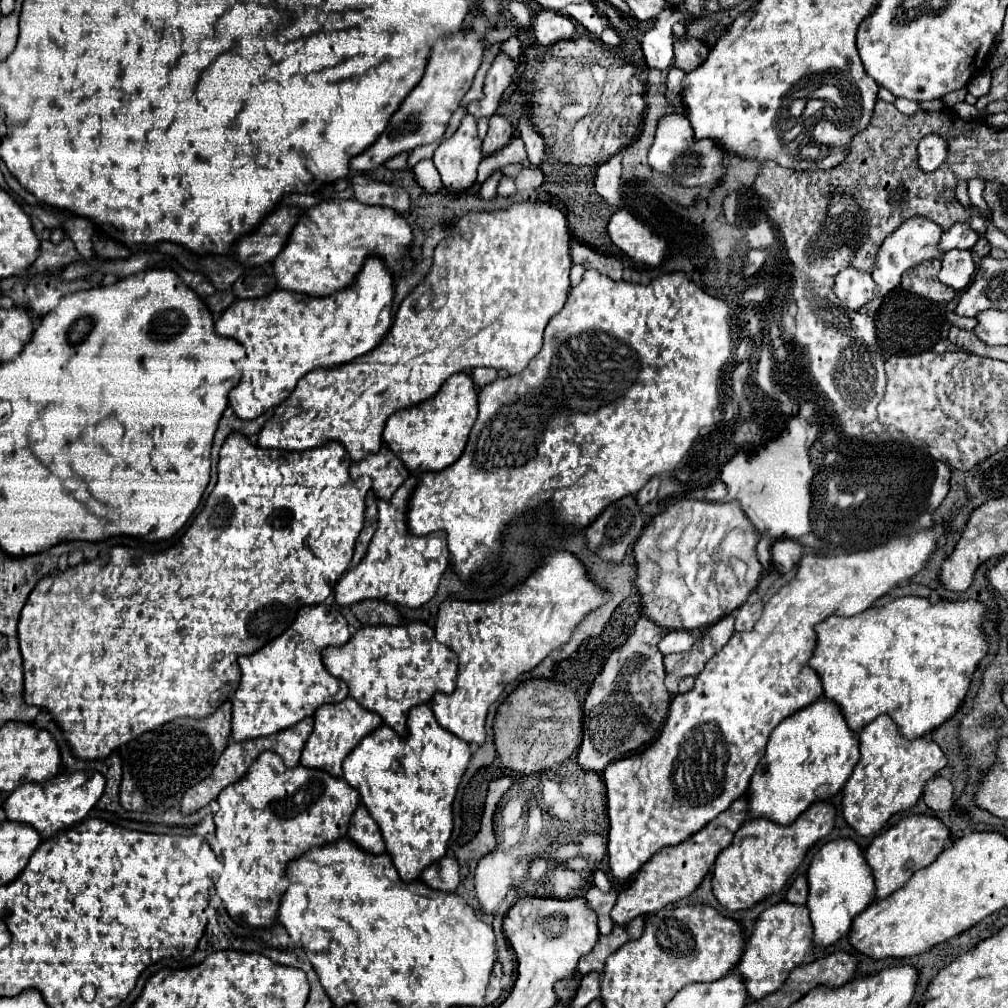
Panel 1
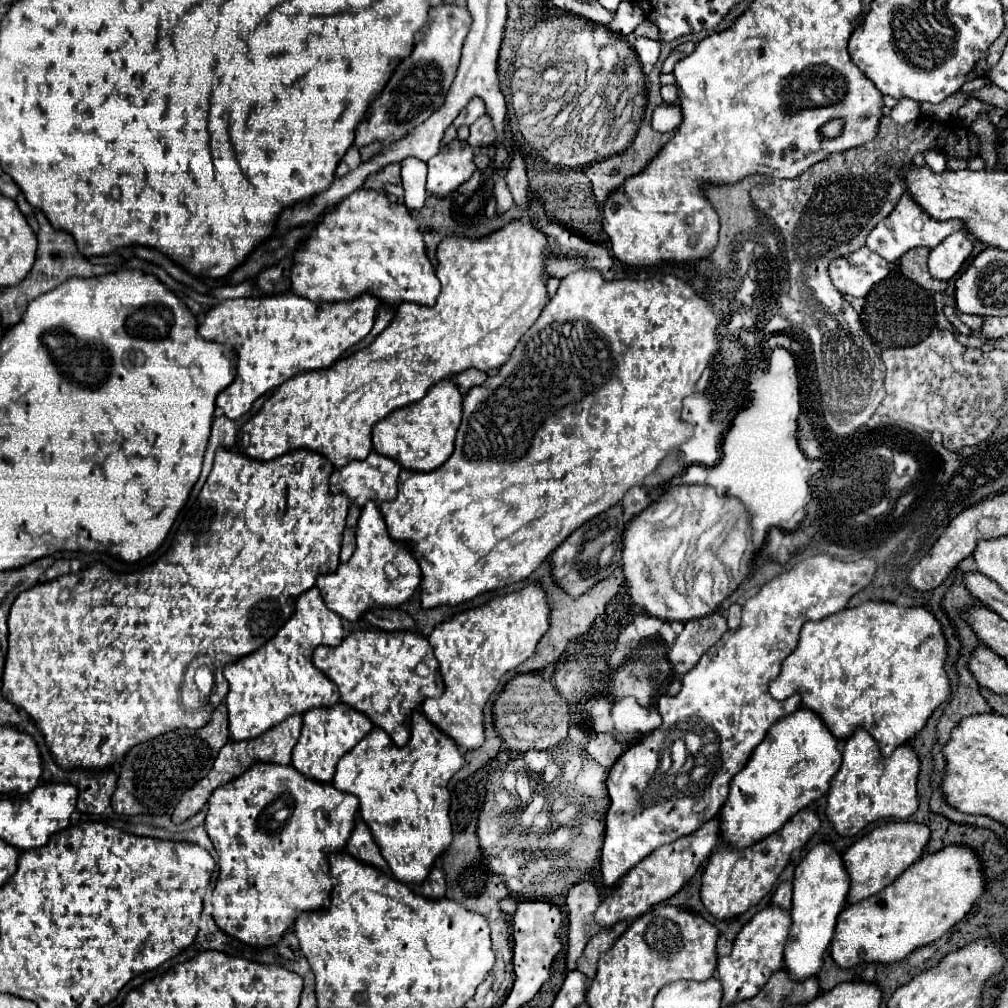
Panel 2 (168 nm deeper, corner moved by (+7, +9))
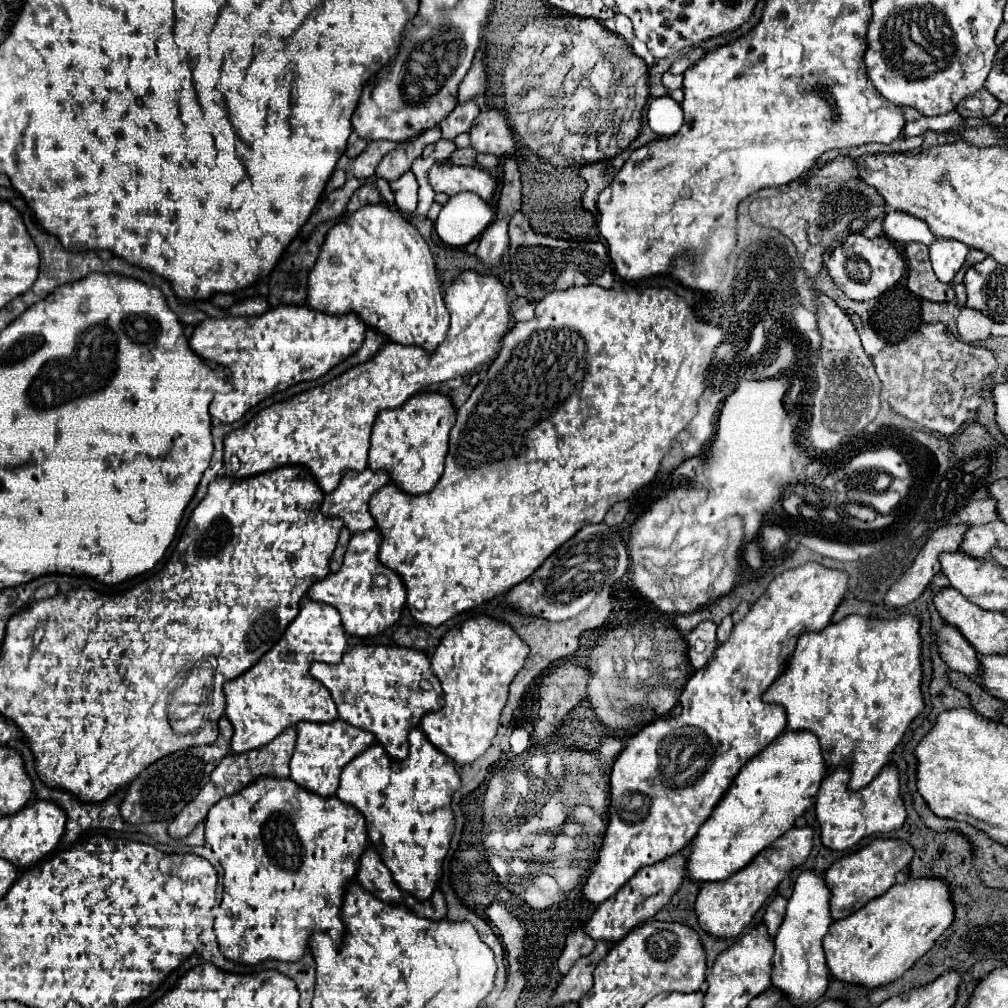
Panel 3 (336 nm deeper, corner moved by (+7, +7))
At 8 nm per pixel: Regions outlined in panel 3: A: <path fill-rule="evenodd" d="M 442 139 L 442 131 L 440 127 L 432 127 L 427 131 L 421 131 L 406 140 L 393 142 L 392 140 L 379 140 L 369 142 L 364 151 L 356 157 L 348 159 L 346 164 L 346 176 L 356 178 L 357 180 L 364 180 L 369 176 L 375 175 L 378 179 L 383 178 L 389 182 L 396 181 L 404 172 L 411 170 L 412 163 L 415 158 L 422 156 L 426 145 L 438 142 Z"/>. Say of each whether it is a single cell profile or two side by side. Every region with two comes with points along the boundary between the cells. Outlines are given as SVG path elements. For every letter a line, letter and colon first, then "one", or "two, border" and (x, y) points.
A: two, border (425, 133), (389, 152), (376, 166), (375, 174)

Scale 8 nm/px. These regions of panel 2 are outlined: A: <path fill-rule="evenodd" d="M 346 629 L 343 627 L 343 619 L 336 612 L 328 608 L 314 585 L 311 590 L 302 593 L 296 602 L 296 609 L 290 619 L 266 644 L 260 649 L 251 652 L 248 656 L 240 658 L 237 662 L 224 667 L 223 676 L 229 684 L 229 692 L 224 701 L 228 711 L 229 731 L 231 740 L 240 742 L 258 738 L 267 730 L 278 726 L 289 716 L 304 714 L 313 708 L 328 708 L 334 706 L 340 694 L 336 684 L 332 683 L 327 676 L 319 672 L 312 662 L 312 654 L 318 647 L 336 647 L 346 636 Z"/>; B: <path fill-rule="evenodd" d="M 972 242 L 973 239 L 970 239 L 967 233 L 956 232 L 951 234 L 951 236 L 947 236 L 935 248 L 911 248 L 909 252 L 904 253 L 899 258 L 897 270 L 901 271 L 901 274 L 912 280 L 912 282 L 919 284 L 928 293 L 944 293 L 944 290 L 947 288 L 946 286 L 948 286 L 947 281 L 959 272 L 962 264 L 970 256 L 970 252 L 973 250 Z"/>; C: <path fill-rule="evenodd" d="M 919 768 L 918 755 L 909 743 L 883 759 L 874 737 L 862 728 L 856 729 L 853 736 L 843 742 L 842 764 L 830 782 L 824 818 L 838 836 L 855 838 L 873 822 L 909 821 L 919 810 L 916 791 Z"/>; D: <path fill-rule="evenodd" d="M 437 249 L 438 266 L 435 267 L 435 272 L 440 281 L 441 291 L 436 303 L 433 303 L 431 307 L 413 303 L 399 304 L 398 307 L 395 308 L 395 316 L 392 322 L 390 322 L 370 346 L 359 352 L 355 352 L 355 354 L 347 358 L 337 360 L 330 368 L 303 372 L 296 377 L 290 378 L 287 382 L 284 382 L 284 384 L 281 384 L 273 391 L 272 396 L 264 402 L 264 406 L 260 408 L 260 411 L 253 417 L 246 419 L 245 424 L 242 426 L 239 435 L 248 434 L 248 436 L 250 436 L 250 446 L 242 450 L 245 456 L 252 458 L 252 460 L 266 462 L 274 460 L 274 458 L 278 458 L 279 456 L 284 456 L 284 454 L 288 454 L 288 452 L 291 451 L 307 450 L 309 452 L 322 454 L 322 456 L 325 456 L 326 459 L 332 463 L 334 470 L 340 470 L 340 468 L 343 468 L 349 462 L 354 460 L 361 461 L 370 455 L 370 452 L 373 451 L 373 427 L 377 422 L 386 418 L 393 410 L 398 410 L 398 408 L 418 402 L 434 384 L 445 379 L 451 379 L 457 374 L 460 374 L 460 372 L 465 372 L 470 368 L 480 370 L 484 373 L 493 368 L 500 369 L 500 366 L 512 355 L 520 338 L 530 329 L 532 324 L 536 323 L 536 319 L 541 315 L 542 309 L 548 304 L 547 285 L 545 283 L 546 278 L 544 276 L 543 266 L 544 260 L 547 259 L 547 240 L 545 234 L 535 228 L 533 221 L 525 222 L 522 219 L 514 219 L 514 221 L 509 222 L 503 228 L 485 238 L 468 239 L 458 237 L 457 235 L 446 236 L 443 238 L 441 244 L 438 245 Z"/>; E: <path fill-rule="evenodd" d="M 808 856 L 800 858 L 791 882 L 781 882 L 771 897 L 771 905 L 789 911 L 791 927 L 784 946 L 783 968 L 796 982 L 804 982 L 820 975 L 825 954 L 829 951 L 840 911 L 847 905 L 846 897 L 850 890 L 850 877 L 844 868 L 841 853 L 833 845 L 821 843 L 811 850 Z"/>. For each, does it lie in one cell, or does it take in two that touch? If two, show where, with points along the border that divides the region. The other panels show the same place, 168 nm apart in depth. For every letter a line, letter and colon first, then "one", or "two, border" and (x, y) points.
A: one
B: two, border (931, 248), (926, 260), (928, 271), (935, 279), (946, 281)
C: one
D: one
E: two, border (792, 882), (792, 896), (790, 910)

